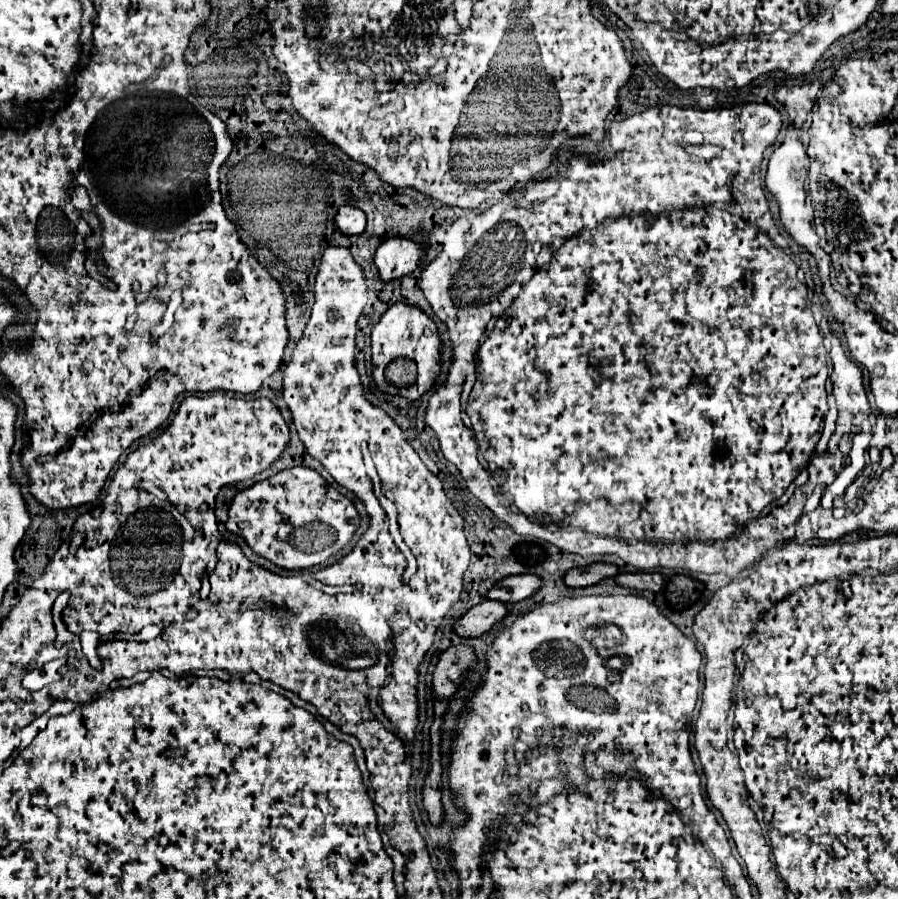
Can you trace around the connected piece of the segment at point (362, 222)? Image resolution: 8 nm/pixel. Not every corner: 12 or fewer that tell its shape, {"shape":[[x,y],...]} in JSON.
{"shape":[[355,206],[339,208],[335,218],[343,234],[361,234],[367,216]]}

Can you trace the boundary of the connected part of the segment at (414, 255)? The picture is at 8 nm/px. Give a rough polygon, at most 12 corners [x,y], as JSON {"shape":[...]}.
{"shape":[[405,236],[385,240],[375,264],[383,280],[411,274],[427,248]]}

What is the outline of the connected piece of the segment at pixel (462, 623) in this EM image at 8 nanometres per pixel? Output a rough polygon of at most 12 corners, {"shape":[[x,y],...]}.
{"shape":[[483,600],[455,622],[463,638],[489,632],[509,614],[507,604]]}

